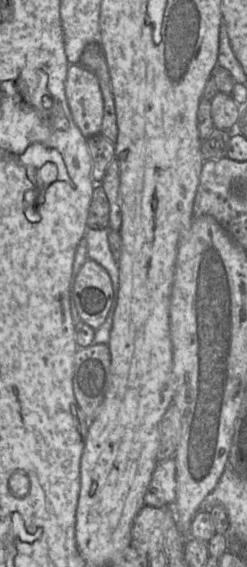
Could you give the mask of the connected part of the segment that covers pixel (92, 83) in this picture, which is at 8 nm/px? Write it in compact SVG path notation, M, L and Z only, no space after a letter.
M70 64L66 98L75 125L89 139L101 134L104 100L98 78L81 64Z

